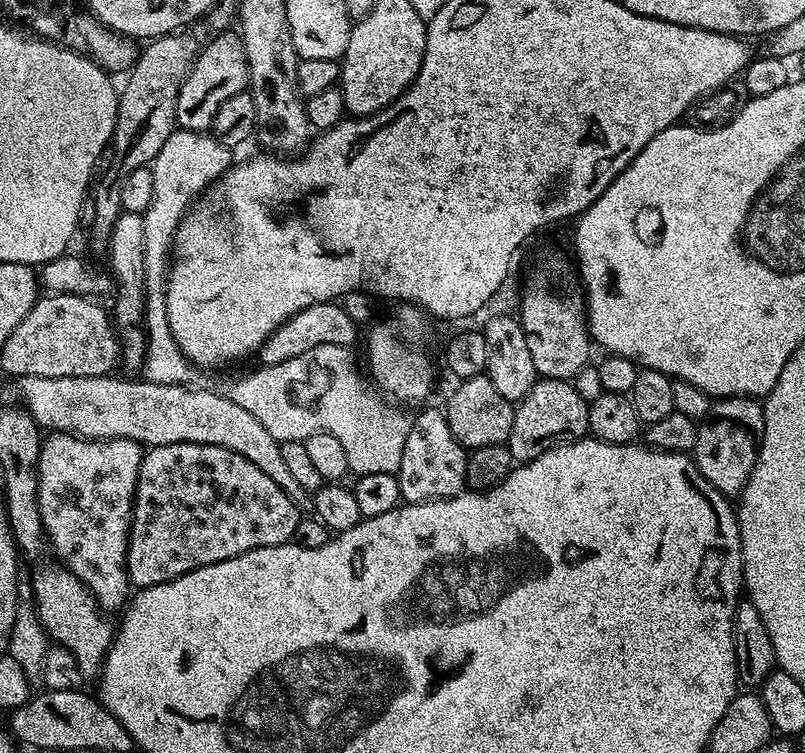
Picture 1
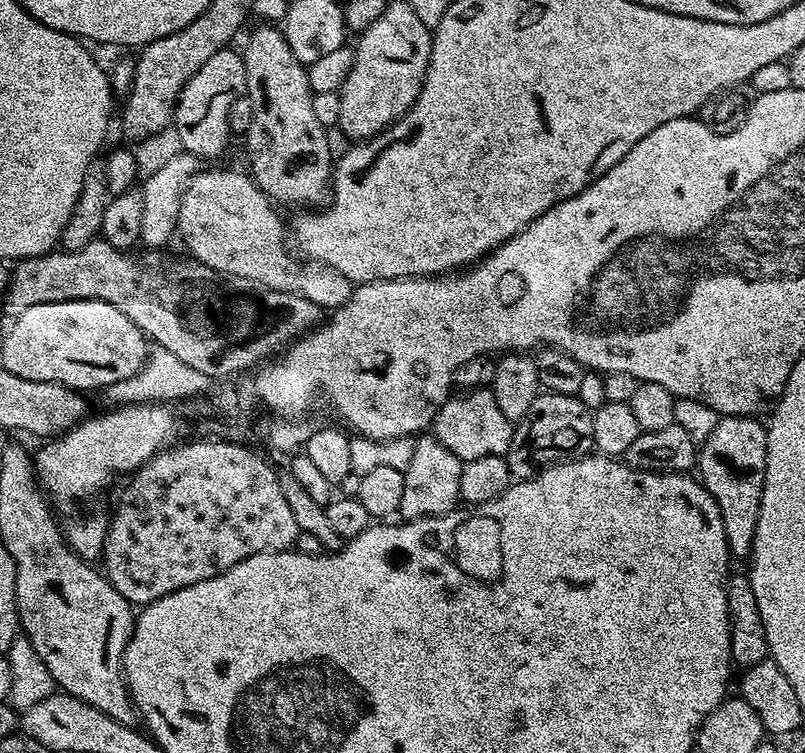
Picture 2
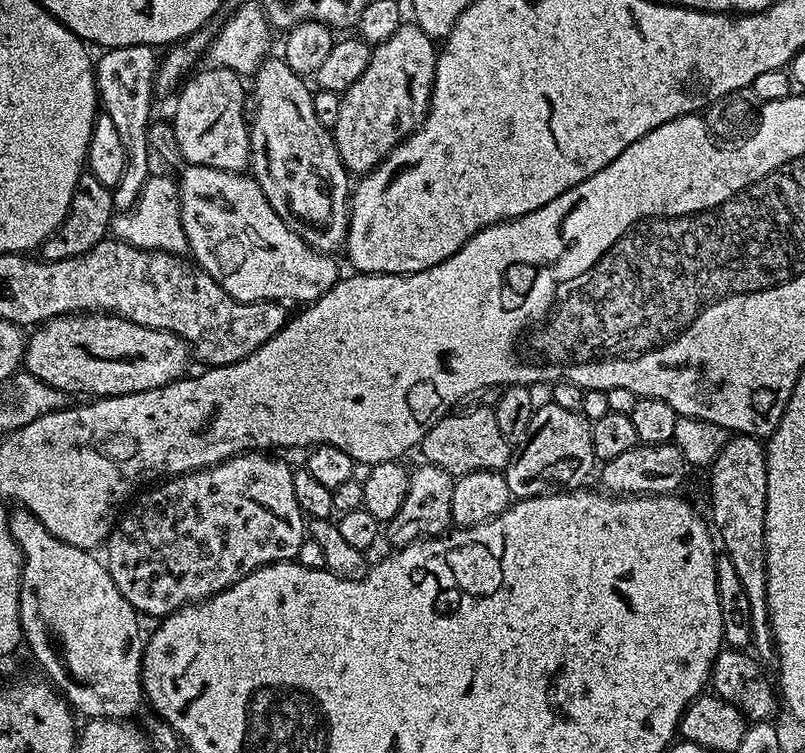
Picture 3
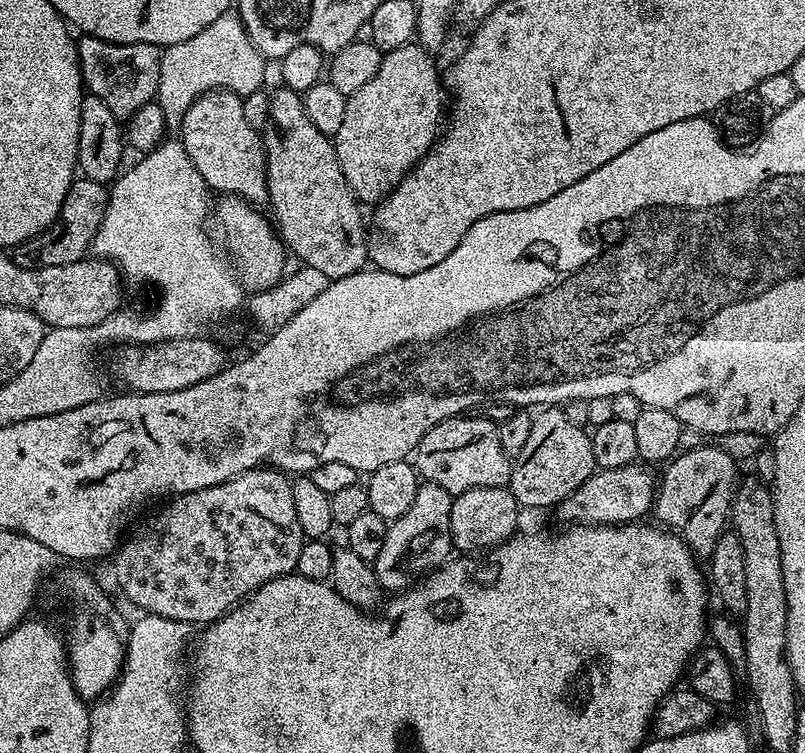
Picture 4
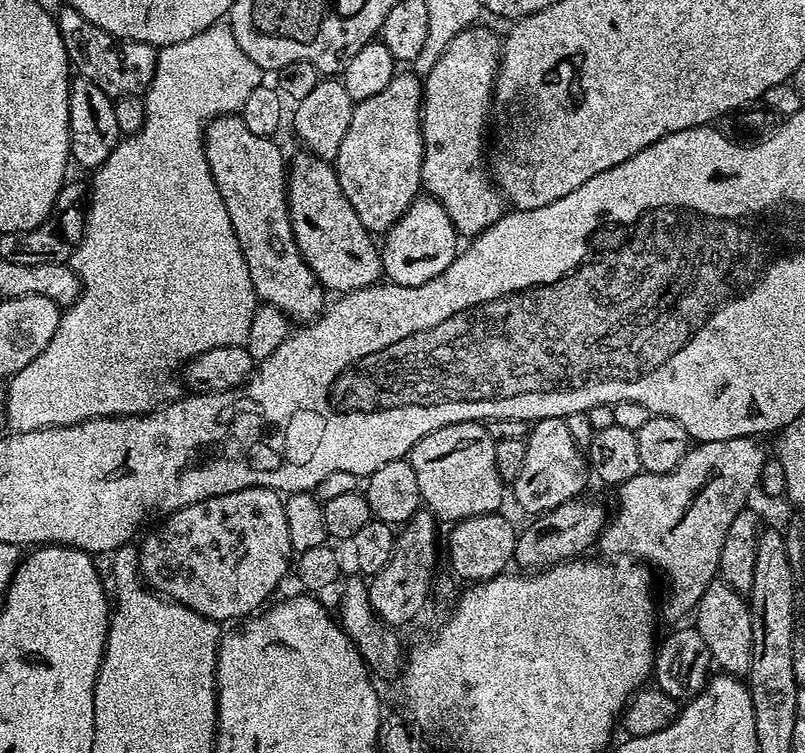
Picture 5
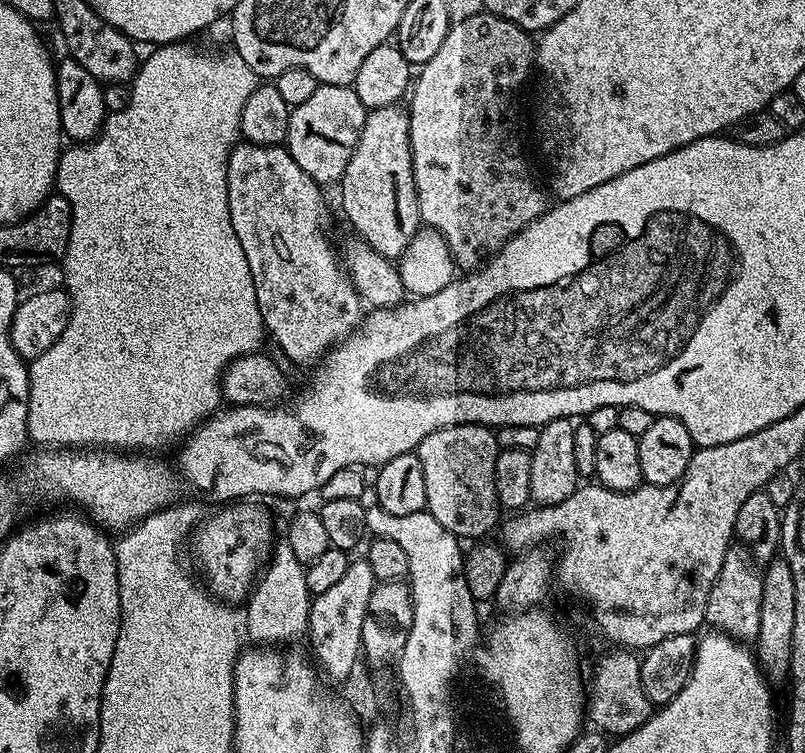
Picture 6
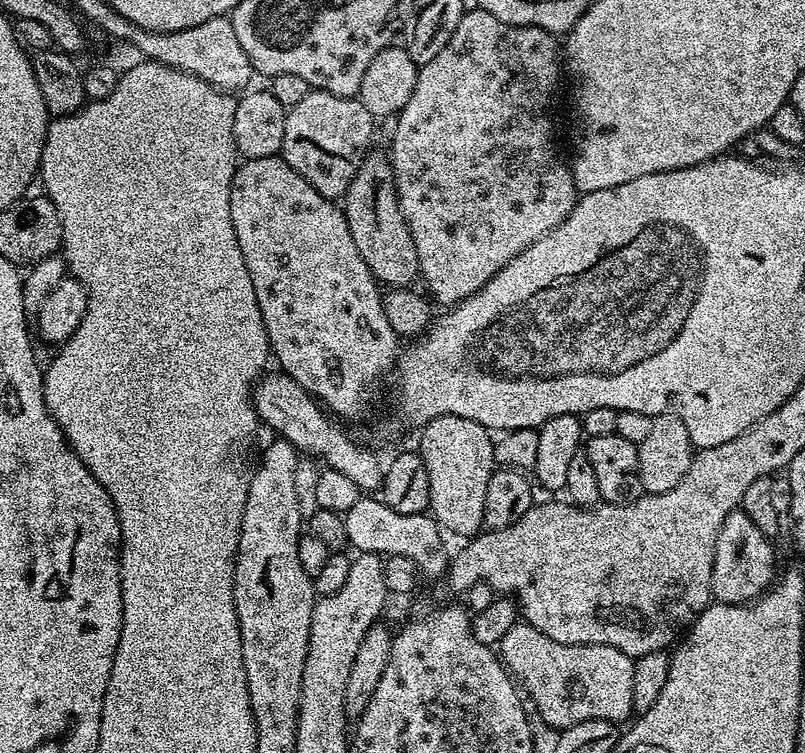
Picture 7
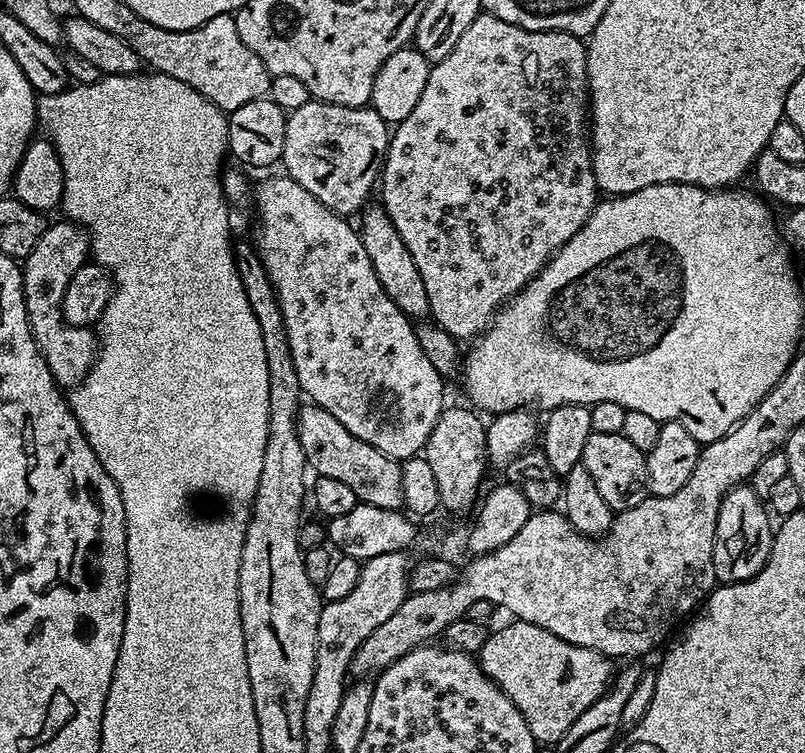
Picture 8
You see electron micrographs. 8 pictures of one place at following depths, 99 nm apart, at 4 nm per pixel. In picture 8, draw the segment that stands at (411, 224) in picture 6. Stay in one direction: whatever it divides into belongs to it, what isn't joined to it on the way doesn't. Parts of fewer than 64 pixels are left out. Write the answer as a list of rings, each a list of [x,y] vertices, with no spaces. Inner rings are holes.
[[[382,206],[372,207],[363,209],[359,217],[360,224],[358,223],[362,246],[366,246],[370,266],[374,266],[374,274],[378,274],[378,282],[382,282],[386,294],[390,294],[390,302],[394,302],[398,310],[402,310],[409,318],[427,317],[428,299],[426,290],[422,286],[422,274],[418,274],[418,266],[414,266],[414,258],[410,258],[410,250],[406,250],[406,242],[402,242],[402,234],[394,230],[394,222],[390,222],[386,210]]]

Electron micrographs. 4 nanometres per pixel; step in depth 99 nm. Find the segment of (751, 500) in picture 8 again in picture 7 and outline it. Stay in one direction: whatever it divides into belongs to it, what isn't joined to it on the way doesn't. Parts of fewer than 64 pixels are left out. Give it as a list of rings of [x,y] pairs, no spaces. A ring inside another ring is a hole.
[[[736,509],[727,516],[715,543],[714,569],[711,570],[711,592],[717,603],[751,603],[771,587],[776,576],[776,560],[771,544],[769,537],[762,534],[743,509]]]

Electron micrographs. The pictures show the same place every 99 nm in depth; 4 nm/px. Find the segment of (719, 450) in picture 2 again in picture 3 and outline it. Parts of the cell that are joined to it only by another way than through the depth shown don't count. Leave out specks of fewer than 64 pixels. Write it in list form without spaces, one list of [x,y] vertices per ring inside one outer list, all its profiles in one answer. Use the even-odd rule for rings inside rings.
[[[743,434],[733,435],[722,446],[718,458],[710,466],[712,477],[708,480],[708,488],[712,491],[712,516],[715,535],[722,545],[723,555],[730,558],[742,586],[746,590],[746,598],[750,598],[750,618],[752,619],[751,647],[761,661],[773,659],[772,627],[768,621],[768,599],[766,598],[766,478],[768,477],[768,457],[766,448],[757,437]]]

